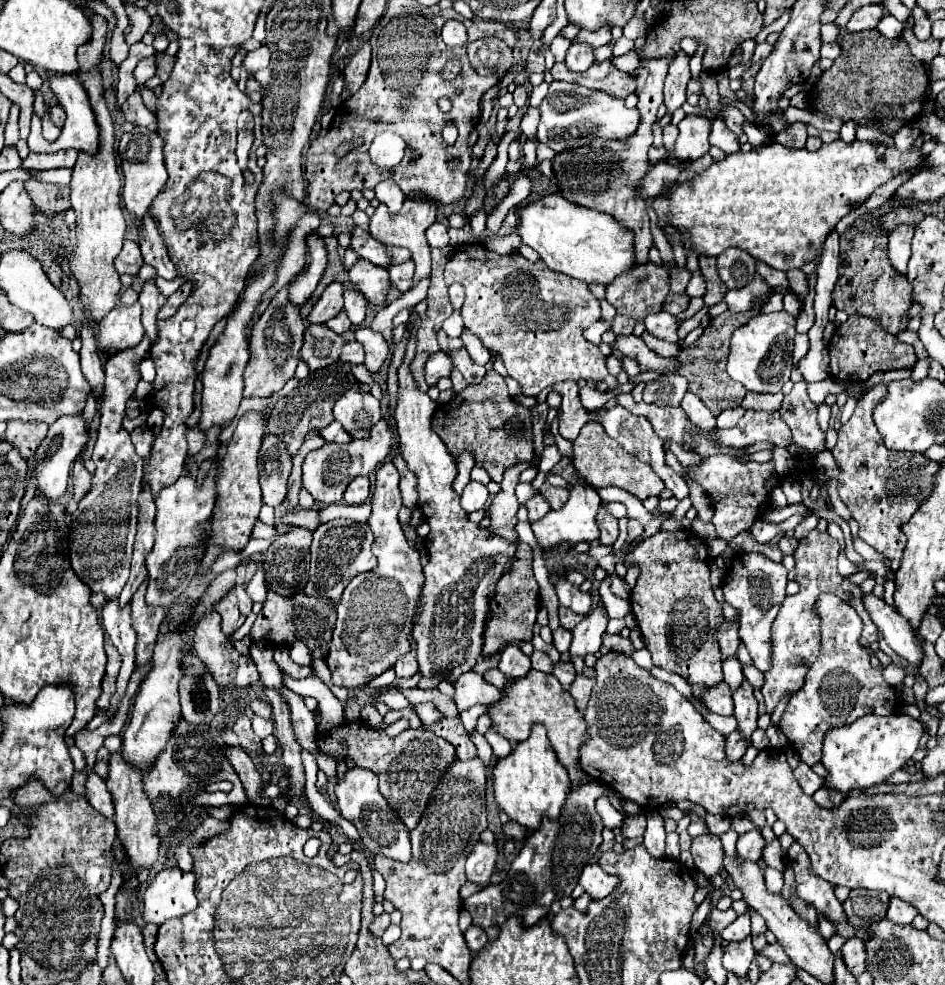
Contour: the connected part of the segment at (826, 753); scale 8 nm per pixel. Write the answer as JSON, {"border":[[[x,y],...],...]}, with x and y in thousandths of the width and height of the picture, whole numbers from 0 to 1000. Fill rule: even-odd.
{"border":[[[916,725],[906,729],[897,737],[876,741],[870,759],[870,776],[876,782],[872,798],[897,810],[897,804],[902,800],[923,800],[938,796],[938,792],[948,782],[952,782],[961,774],[961,770],[965,770],[976,749],[976,743],[978,743],[976,733],[961,725],[942,725],[942,727]]]}

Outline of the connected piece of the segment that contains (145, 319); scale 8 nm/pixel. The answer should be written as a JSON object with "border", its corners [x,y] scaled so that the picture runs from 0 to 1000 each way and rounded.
{"border":[[[159,282],[152,286],[150,296],[146,301],[146,307],[150,311],[150,331],[154,335],[154,339],[159,341],[159,345],[163,347],[163,331],[165,331],[165,317],[167,313],[174,311],[176,301],[171,301],[171,296],[165,290],[165,282]]]}

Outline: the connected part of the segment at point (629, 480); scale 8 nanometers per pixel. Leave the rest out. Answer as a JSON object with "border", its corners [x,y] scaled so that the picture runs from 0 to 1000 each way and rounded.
{"border":[[[622,428],[616,432],[612,445],[607,447],[605,473],[610,481],[626,495],[656,493],[671,502],[675,508],[684,508],[686,504],[698,504],[698,499],[703,497],[703,489],[696,485],[692,475],[654,453],[654,449],[650,449],[650,445],[646,445],[633,428]]]}

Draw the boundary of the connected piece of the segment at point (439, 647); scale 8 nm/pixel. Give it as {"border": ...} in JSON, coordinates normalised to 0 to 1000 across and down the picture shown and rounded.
{"border":[[[434,313],[434,327],[430,331],[434,343],[430,349],[430,359],[419,376],[421,382],[421,410],[417,414],[417,426],[421,437],[421,459],[432,471],[432,475],[442,485],[444,518],[449,528],[455,532],[455,542],[449,548],[453,558],[453,573],[449,575],[449,599],[447,599],[447,619],[438,636],[436,648],[440,652],[442,674],[449,686],[472,686],[480,692],[487,684],[497,680],[508,668],[510,660],[510,634],[516,623],[516,607],[523,603],[527,587],[540,577],[540,566],[544,562],[544,552],[527,546],[495,530],[491,516],[487,514],[487,504],[478,497],[478,487],[483,483],[483,467],[474,461],[470,449],[455,435],[455,424],[461,416],[461,408],[447,398],[436,384],[434,368],[440,359],[440,337],[444,333],[444,319]]]}

